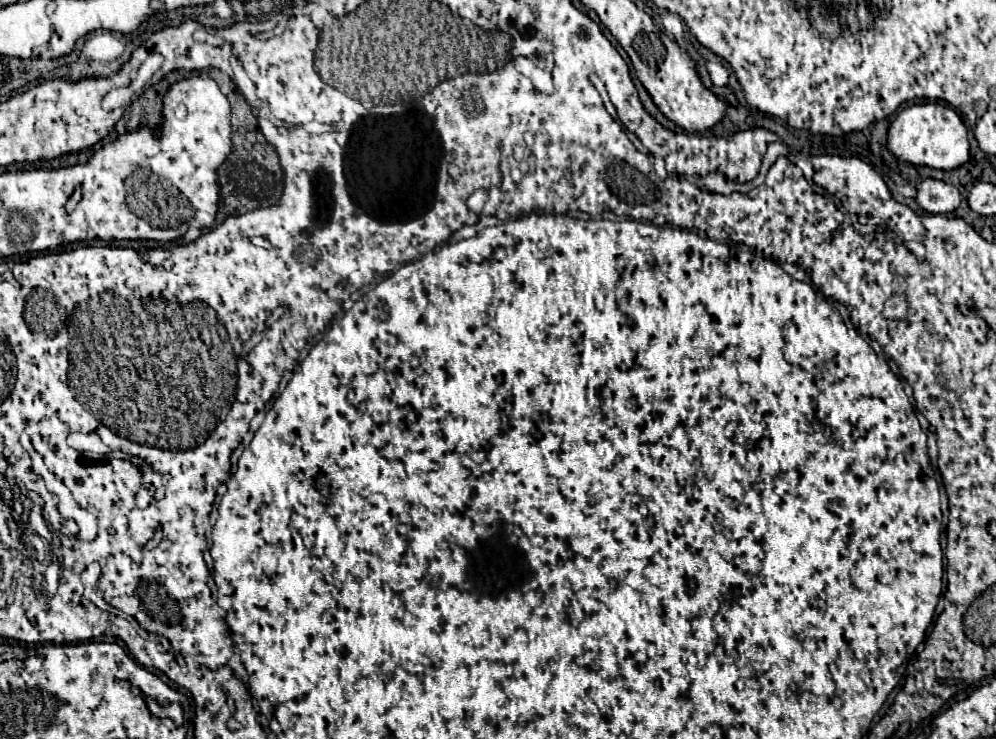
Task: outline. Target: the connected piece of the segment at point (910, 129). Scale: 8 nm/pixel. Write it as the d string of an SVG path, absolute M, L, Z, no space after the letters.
M938 103L910 105L902 109L888 127L888 149L900 161L906 161L912 165L926 165L932 169L944 169L944 171L964 165L970 157L968 131L962 119L956 115L954 109Z

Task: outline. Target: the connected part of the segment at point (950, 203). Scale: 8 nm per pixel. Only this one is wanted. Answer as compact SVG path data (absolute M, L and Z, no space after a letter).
M924 179L916 193L916 203L926 213L952 213L960 205L960 193L954 185L936 179Z

